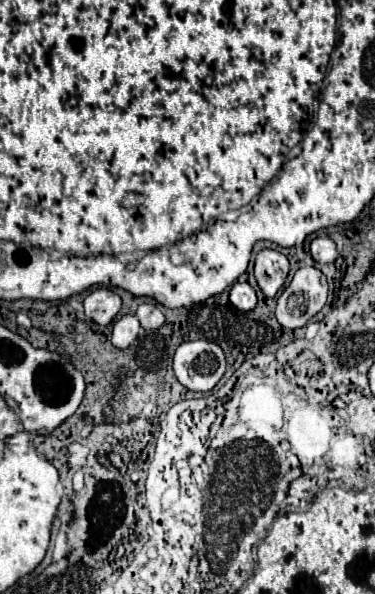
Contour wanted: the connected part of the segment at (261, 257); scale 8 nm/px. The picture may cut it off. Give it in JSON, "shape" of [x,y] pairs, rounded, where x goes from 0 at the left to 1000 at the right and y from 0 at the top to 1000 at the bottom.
{"shape":[[[699,421],[683,428],[677,468],[699,495],[736,495],[768,465],[768,434],[741,421]]]}

